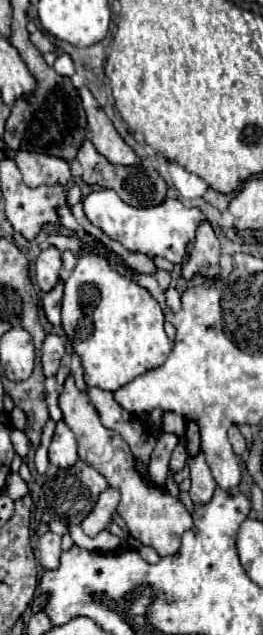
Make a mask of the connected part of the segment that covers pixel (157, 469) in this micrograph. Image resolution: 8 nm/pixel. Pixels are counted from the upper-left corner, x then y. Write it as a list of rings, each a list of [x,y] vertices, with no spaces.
[[[168,436],[166,442],[158,442],[154,452],[152,452],[152,460],[150,460],[150,468],[148,468],[148,478],[156,484],[162,486],[168,474],[168,462],[170,462],[170,454],[174,450],[174,446],[178,444],[178,436]]]

